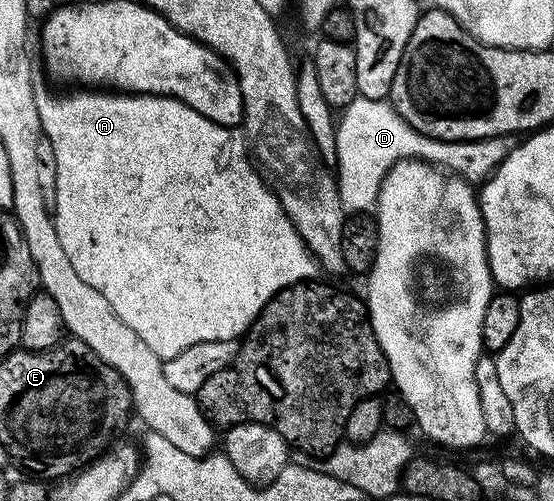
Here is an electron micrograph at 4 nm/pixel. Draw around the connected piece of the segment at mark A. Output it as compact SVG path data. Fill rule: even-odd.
M84 89L84 90L81 90L81 91L84 91L84 92L82 92L82 93L81 93L81 95L43 95L43 93L40 93L40 94L37 94L37 96L36 96L36 108L37 108L37 109L38 109L38 117L39 117L39 118L40 118L40 124L41 124L41 125L42 125L42 129L43 129L43 130L44 130L44 136L45 136L45 137L46 137L46 138L47 138L47 139L48 139L48 141L49 141L49 143L50 143L50 145L51 145L51 146L52 146L52 153L53 153L53 155L54 155L54 161L55 161L55 162L56 162L56 198L55 198L55 200L54 200L54 214L55 214L55 217L56 217L56 228L57 228L57 229L58 229L58 241L62 241L62 249L66 249L66 257L70 257L70 265L74 265L74 269L75 269L75 271L77 271L77 272L78 272L78 277L82 277L82 281L86 281L86 285L90 285L90 286L91 286L91 287L93 287L93 288L94 288L94 289L98 289L98 293L102 293L102 297L106 297L106 301L110 301L110 305L111 305L111 306L112 306L112 308L113 308L113 309L114 309L114 313L118 313L118 317L119 317L119 318L120 318L120 319L121 319L121 320L122 320L122 321L126 321L126 325L130 325L130 329L134 329L134 333L138 333L138 337L142 337L142 341L146 341L146 345L150 345L150 349L154 349L154 353L155 353L155 354L156 354L156 355L157 355L157 357L159 357L159 358L160 358L160 360L161 360L161 361L163 361L163 360L165 360L165 359L169 359L169 358L170 358L170 357L174 357L174 356L175 356L175 355L177 355L177 354L178 354L178 353L182 353L182 352L183 352L183 350L184 350L184 349L190 349L190 345L198 345L198 341L236 341L236 340L239 340L239 339L240 339L240 338L241 338L241 336L243 336L243 335L244 335L244 334L245 334L245 332L247 332L247 331L248 331L248 330L249 330L249 328L251 328L251 326L252 326L252 324L253 324L253 323L255 323L255 322L256 322L256 319L257 319L257 318L258 318L258 316L259 316L259 315L260 315L260 312L261 312L261 311L263 311L263 309L264 309L264 307L265 307L265 306L266 306L266 304L268 304L268 303L269 303L269 301L271 301L271 299L273 299L273 298L274 298L274 296L276 296L276 294L277 294L277 293L278 293L278 292L280 292L280 291L281 291L281 290L282 290L282 289L286 289L286 288L287 288L287 287L289 287L289 286L290 286L290 284L293 284L293 283L303 283L303 282L305 282L305 280L307 280L307 279L308 279L308 278L309 278L309 275L308 275L308 267L307 267L307 265L306 265L306 264L304 264L304 259L305 259L305 256L304 256L304 255L303 255L303 254L301 254L301 255L302 255L302 256L300 256L300 255L296 255L296 256L294 256L294 257L293 257L293 259L292 259L292 264L290 264L290 265L289 265L289 267L288 267L288 268L286 268L286 269L285 269L285 271L284 271L284 263L283 263L283 261L282 261L282 260L280 260L280 258L282 258L282 257L283 257L283 255L284 255L284 251L288 251L288 250L290 250L290 249L291 249L291 247L292 247L292 239L293 239L293 243L294 243L294 236L295 236L295 235L296 235L296 227L295 227L295 226L294 226L294 225L293 225L293 224L292 224L292 222L291 222L291 221L290 221L290 217L286 217L286 213L285 213L285 212L284 212L284 210L283 210L283 209L282 209L282 205L281 205L281 204L280 204L280 202L279 202L279 201L278 201L278 197L277 197L277 196L276 196L276 195L275 195L275 193L273 193L273 192L272 192L272 190L271 190L271 189L270 189L270 188L269 188L269 187L268 187L268 185L267 185L267 183L265 183L265 182L264 182L264 180L263 180L263 178L262 178L262 176L261 176L261 174L260 174L260 172L259 172L259 170L257 170L257 168L256 168L256 167L255 167L255 166L254 166L254 163L253 163L253 160L252 160L252 159L251 159L251 158L250 158L250 151L249 151L249 148L248 148L248 147L247 147L247 146L246 146L246 139L245 139L245 136L244 136L244 135L243 135L243 134L241 134L241 132L240 132L240 131L239 131L239 130L236 130L236 129L233 129L233 128L231 128L231 127L223 127L223 126L222 126L222 125L218 125L218 124L217 124L217 123L215 123L215 122L214 122L214 121L210 121L210 120L209 120L209 119L207 119L207 118L206 118L206 117L202 117L202 113L198 113L198 112L197 112L197 111L195 111L195 110L194 110L194 109L190 109L190 105L186 105L186 104L185 104L185 103L183 103L183 102L182 102L182 101L178 101L178 100L177 100L177 99L170 99L170 98L168 98L168 96L166 96L166 95L133 95L133 94L131 94L131 93L109 93L109 92L108 92L108 91L107 91L107 90L104 90L104 89ZM123 243L140 243L140 263L139 263L139 261L138 261L138 260L136 260L136 259L132 259L132 255L131 255L131 253L130 253L130 252L128 252L128 251L123 251L123 249L122 249L122 248L120 248L120 246L122 246L122 245L123 245Z

